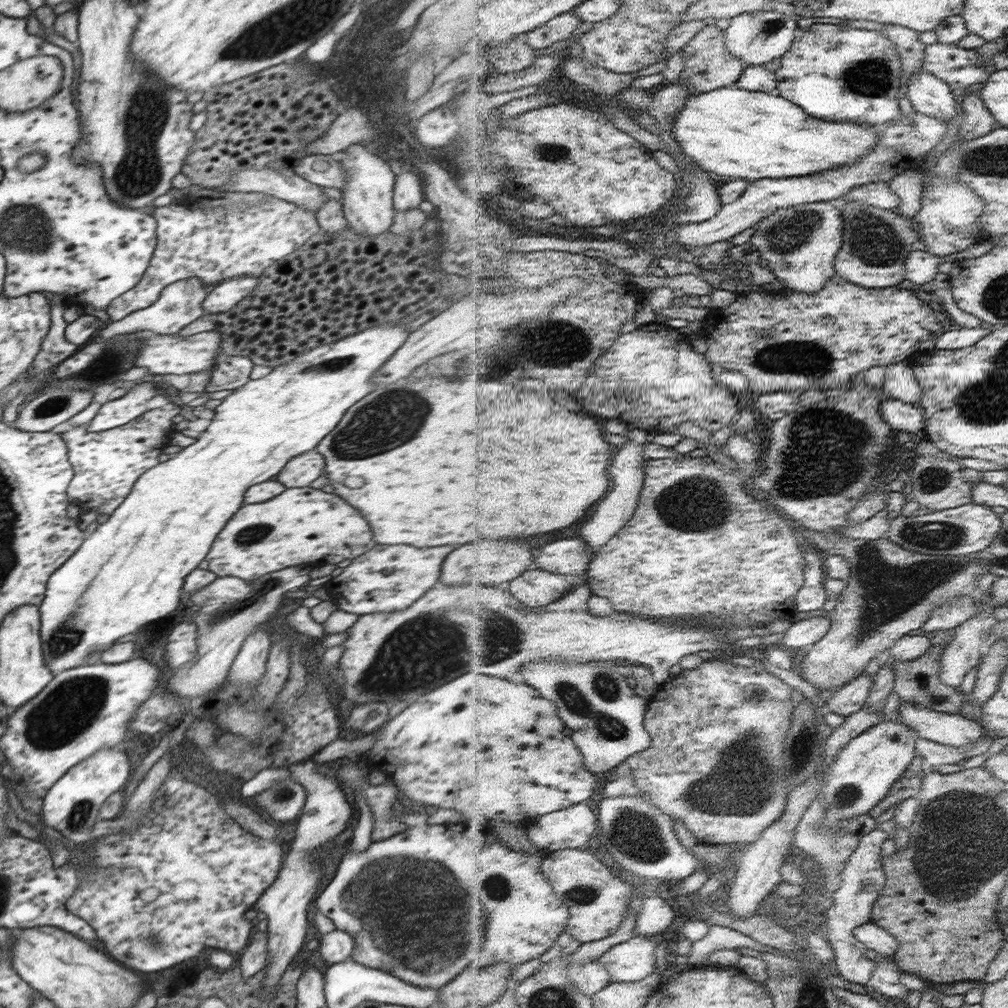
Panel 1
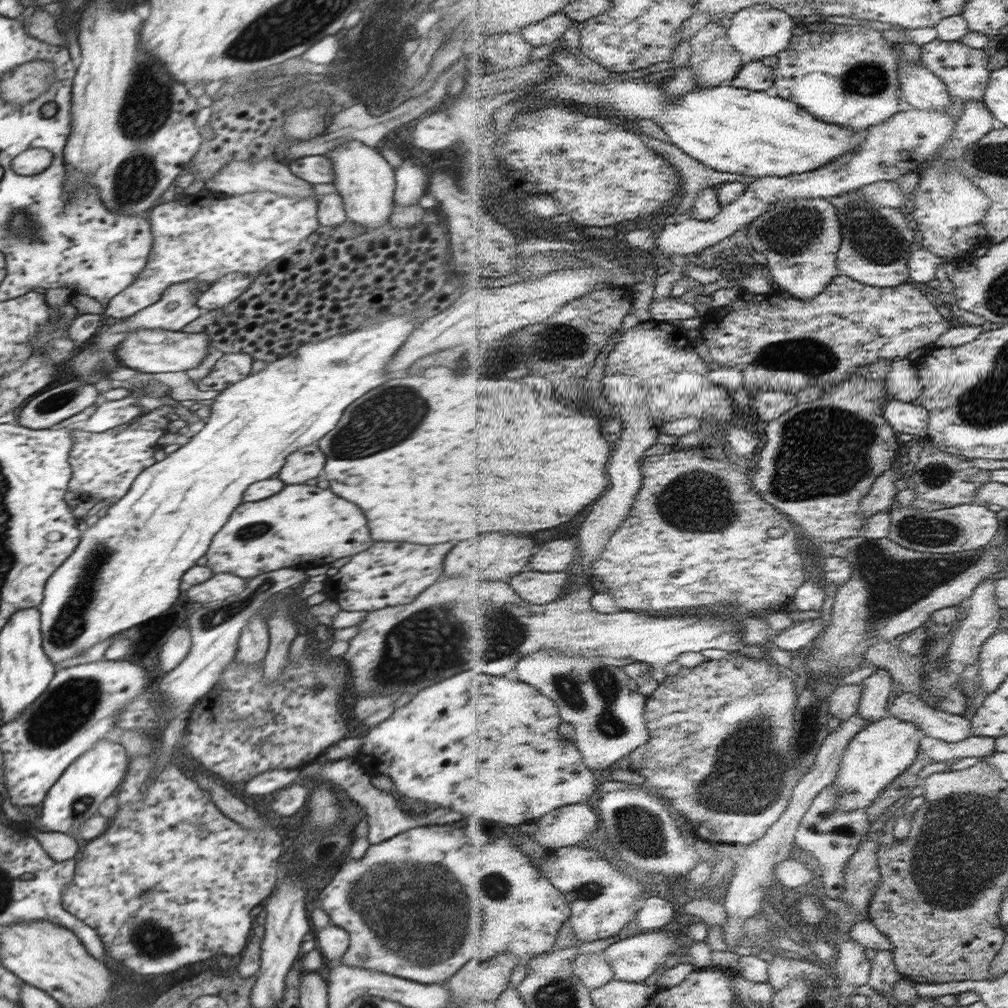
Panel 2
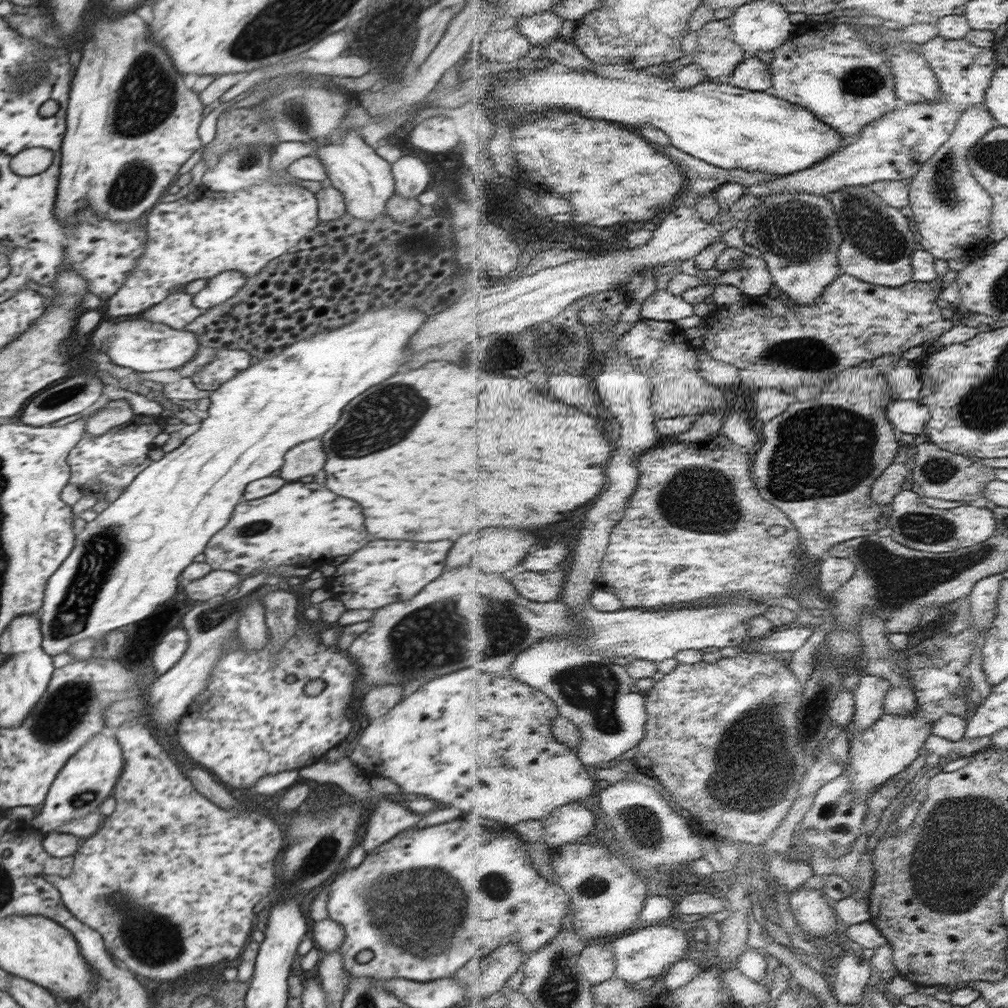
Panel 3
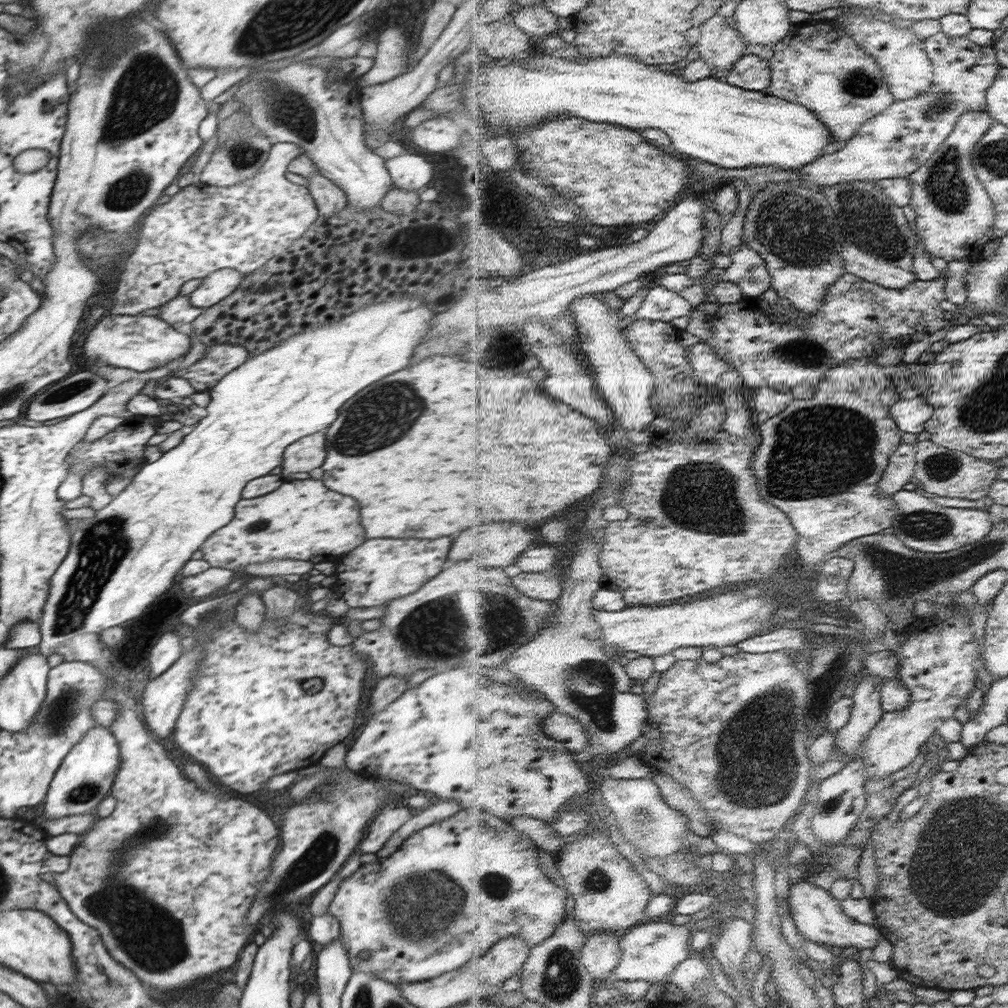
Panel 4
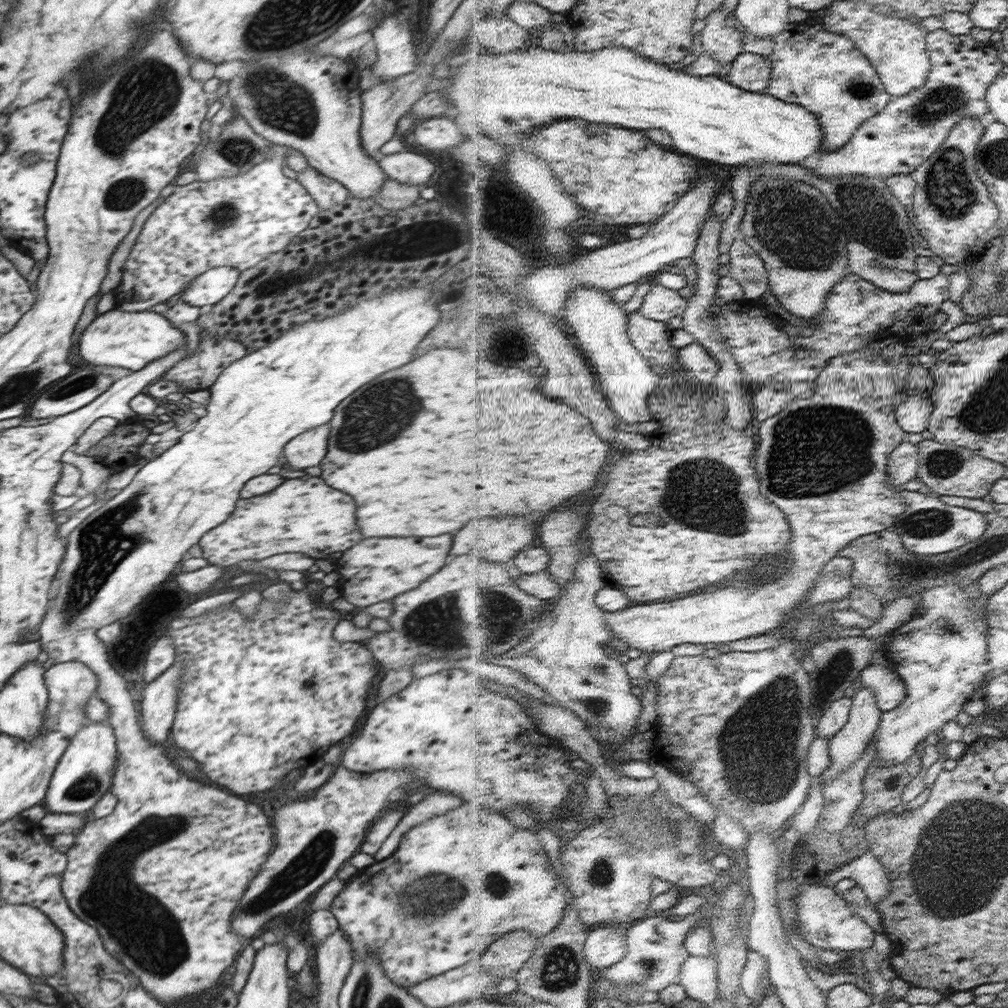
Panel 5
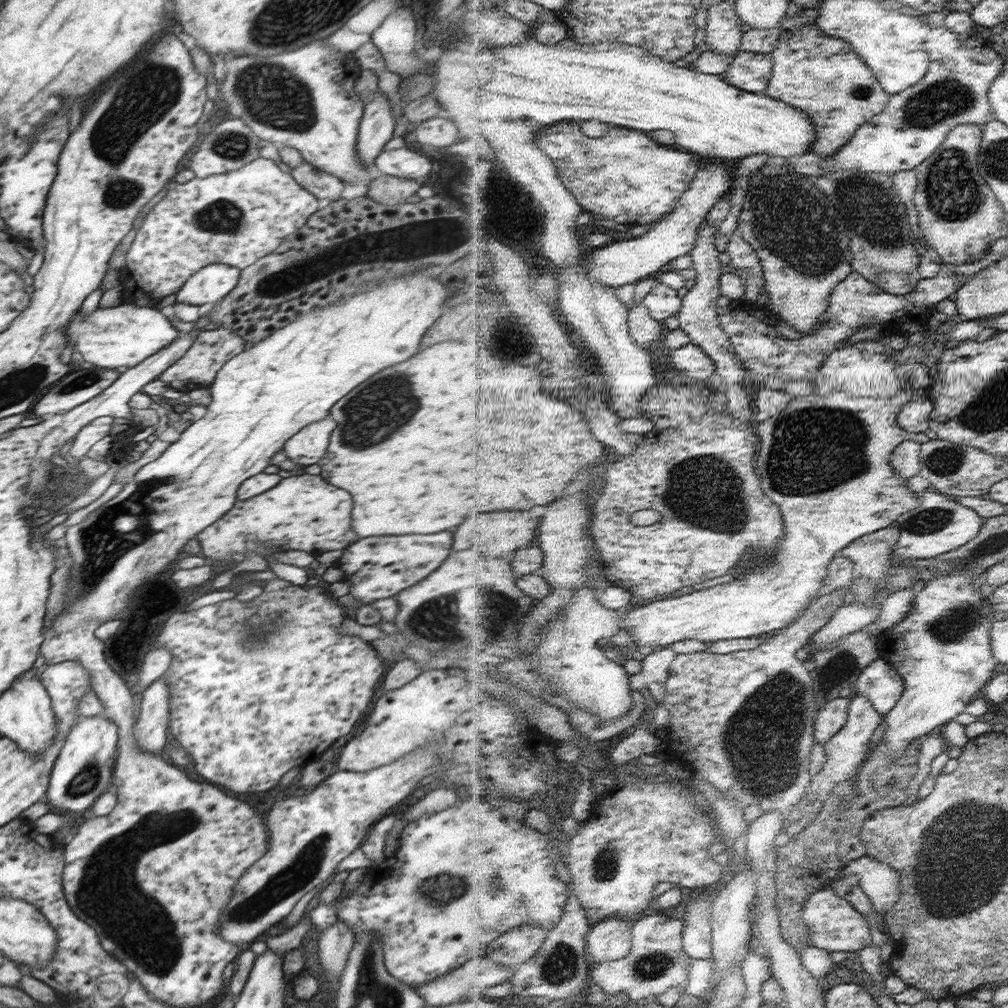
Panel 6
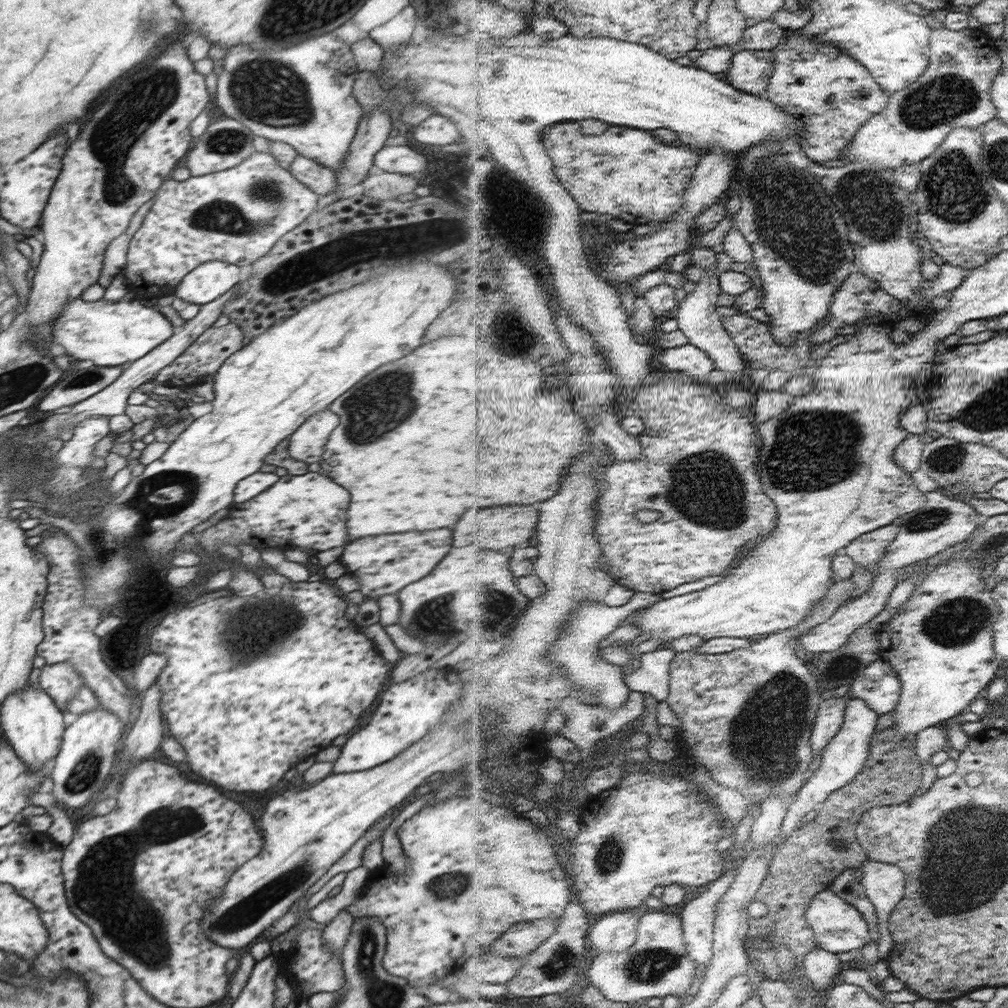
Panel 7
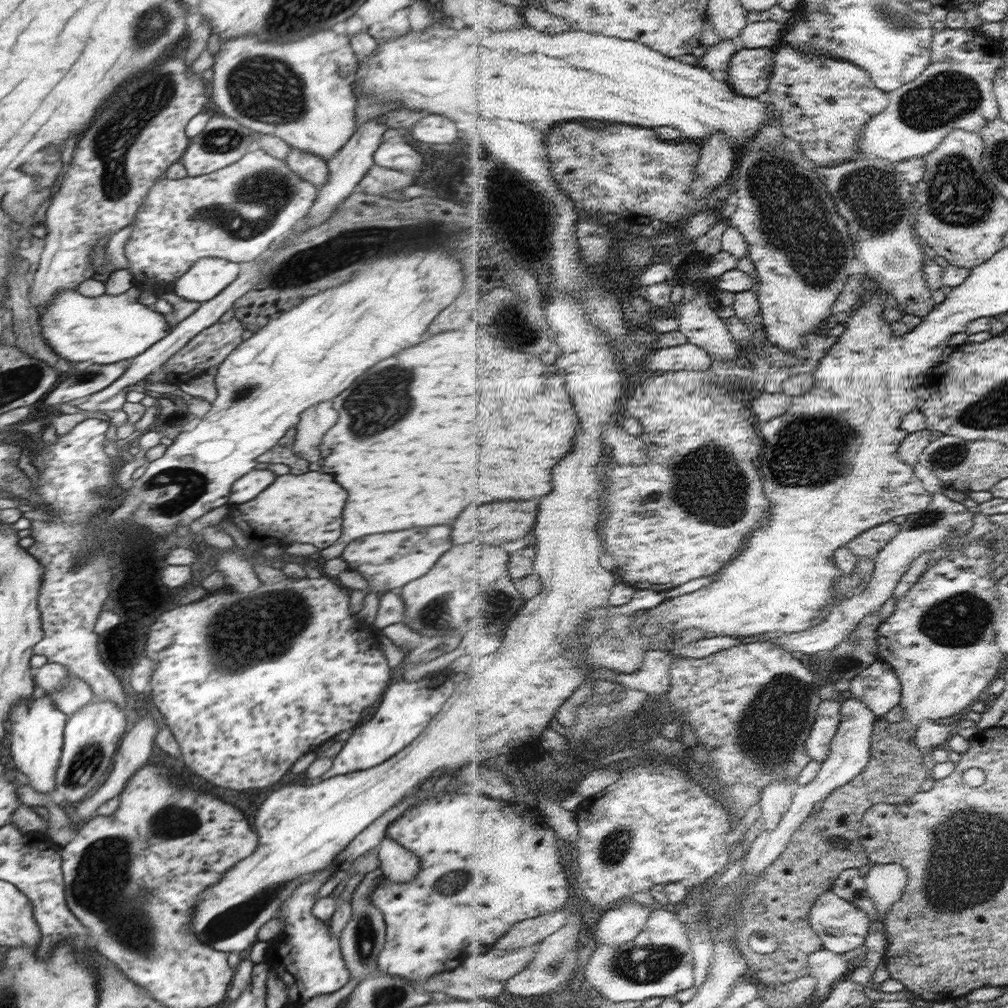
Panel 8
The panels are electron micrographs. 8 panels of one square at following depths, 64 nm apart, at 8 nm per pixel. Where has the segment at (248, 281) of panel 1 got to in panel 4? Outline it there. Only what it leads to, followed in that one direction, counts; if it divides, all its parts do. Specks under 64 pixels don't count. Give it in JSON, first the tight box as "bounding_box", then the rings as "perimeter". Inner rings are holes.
{"bounding_box":[188,268,243,308],"perimeter":[[[233,268],[217,270],[202,278],[198,288],[188,295],[189,301],[198,308],[214,307],[237,290],[243,275]]]}

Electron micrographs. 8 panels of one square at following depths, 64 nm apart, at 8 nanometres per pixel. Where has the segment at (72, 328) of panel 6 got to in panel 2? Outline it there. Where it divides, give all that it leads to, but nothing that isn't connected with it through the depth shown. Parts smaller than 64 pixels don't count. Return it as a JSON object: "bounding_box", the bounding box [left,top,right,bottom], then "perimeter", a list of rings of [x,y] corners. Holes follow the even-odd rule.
{"bounding_box":[117,328,211,372],"perimeter":[[[141,328],[122,332],[126,338],[117,346],[120,364],[141,372],[182,372],[200,366],[208,356],[211,340],[208,333],[192,333],[184,330],[162,330],[160,328]]]}

